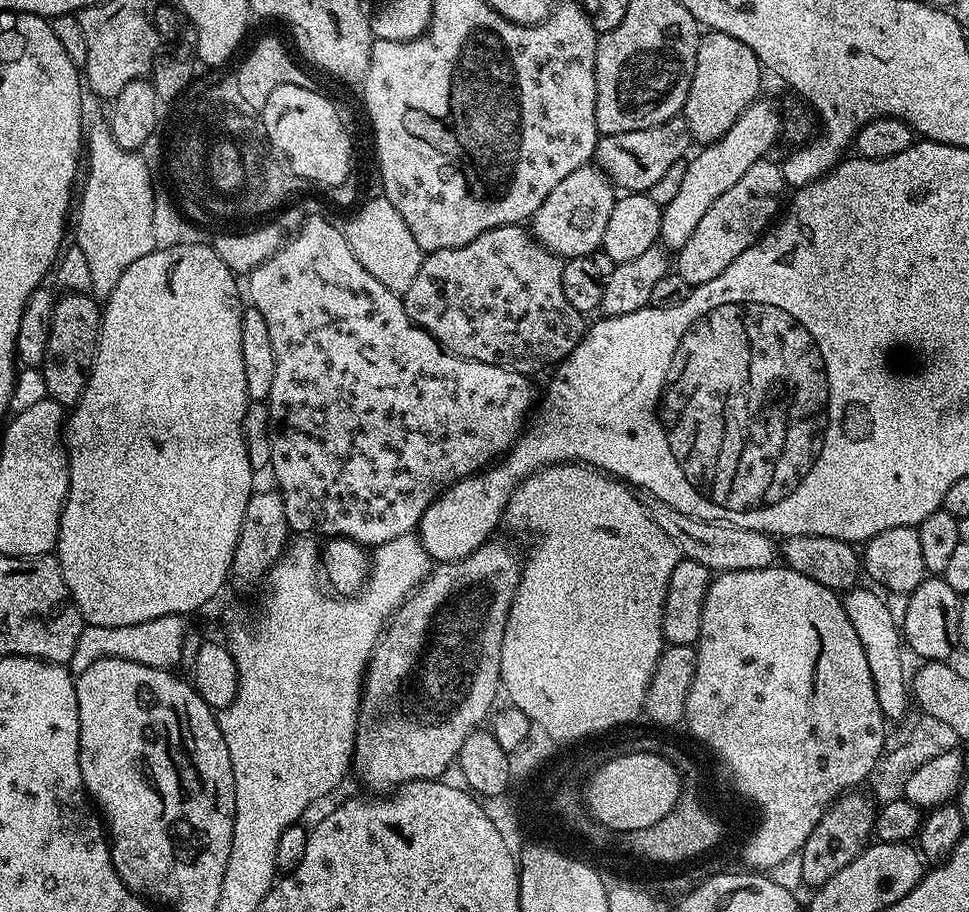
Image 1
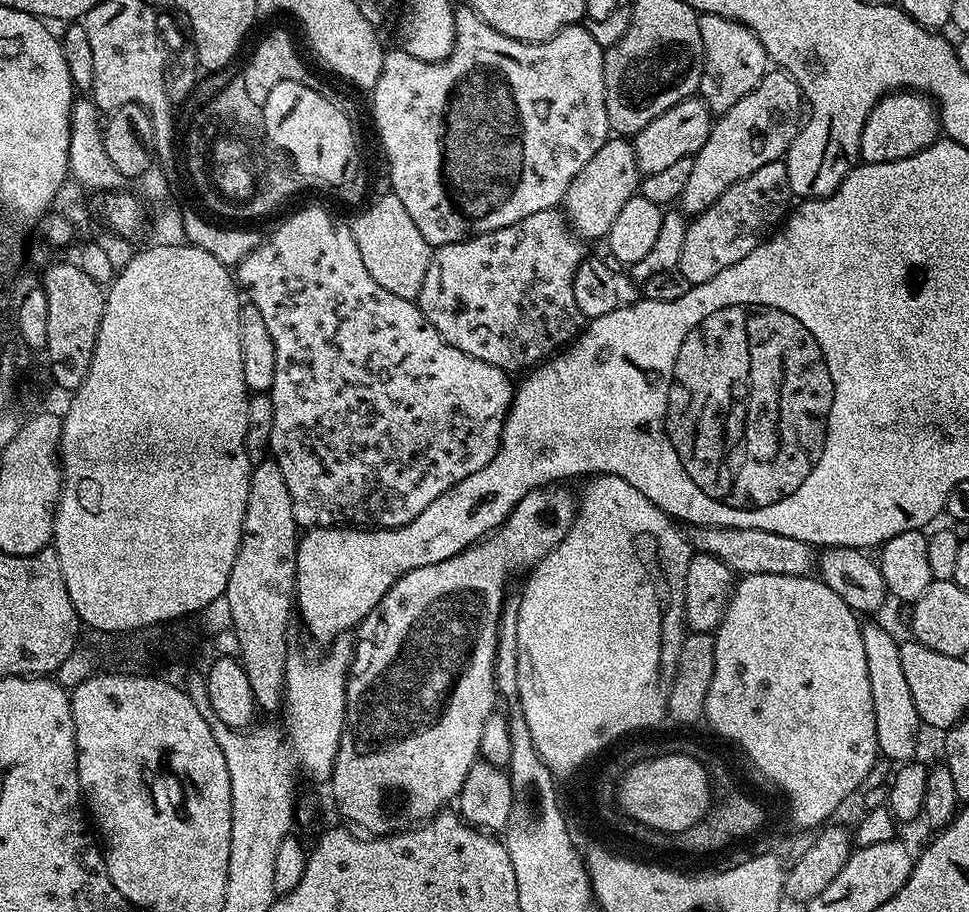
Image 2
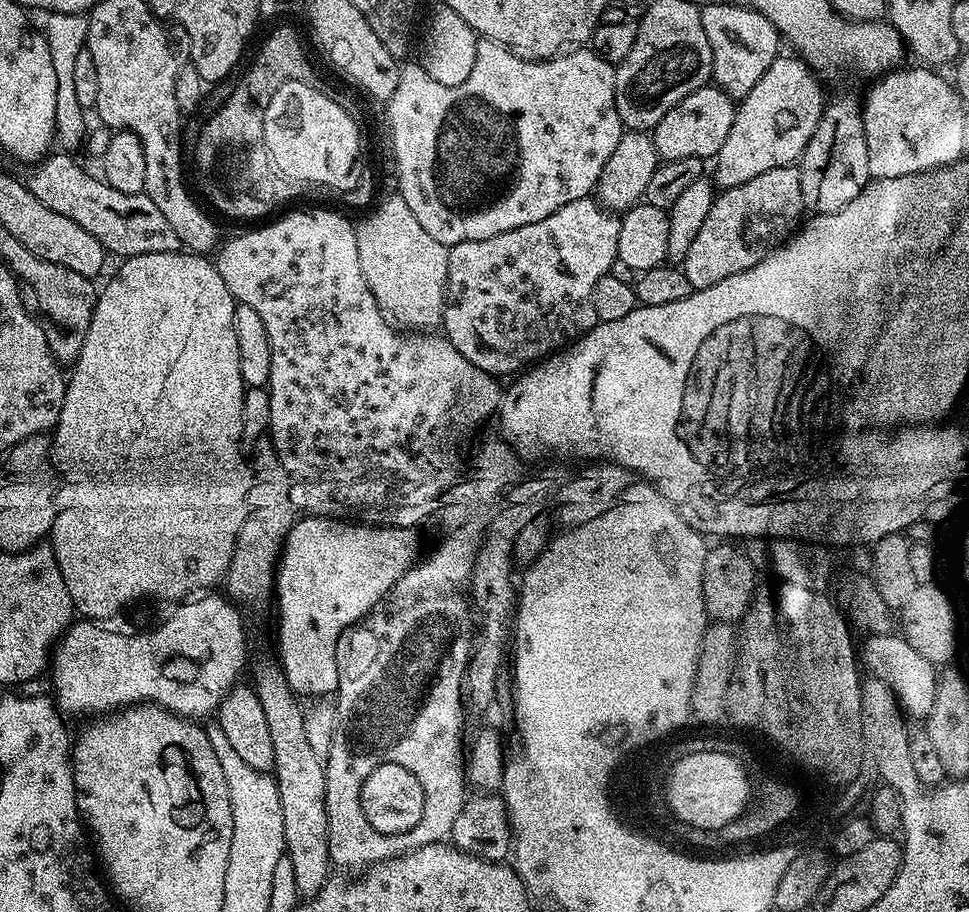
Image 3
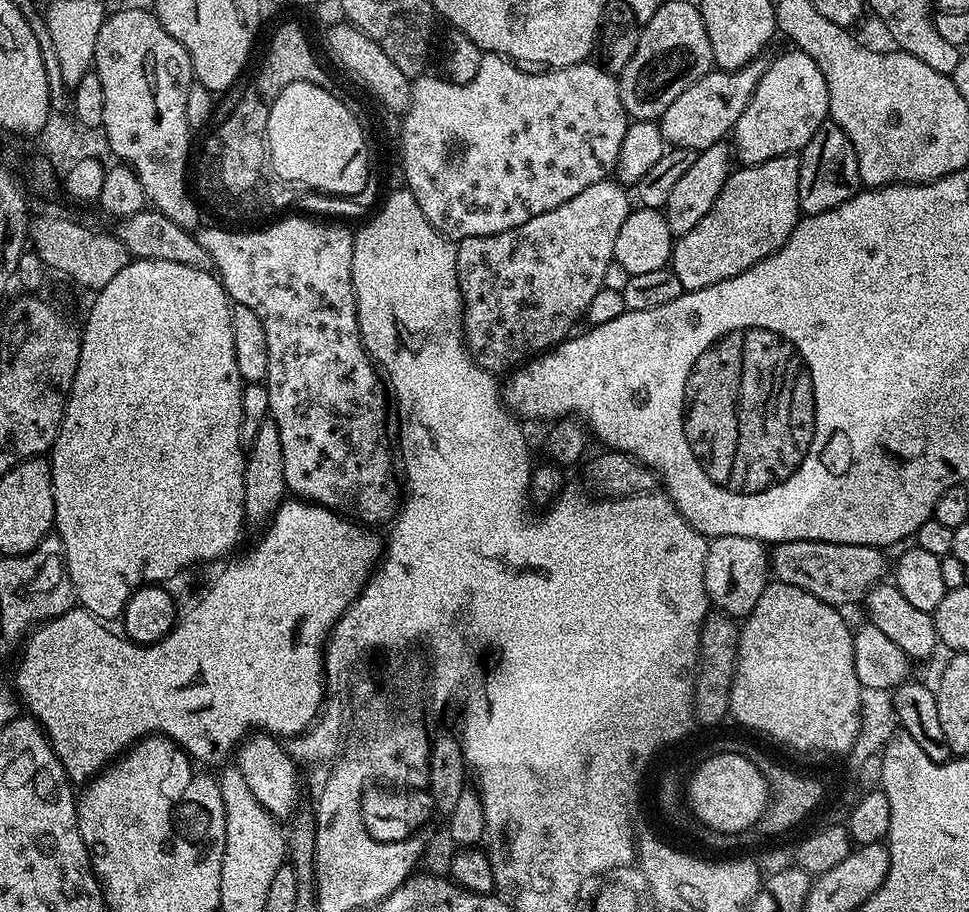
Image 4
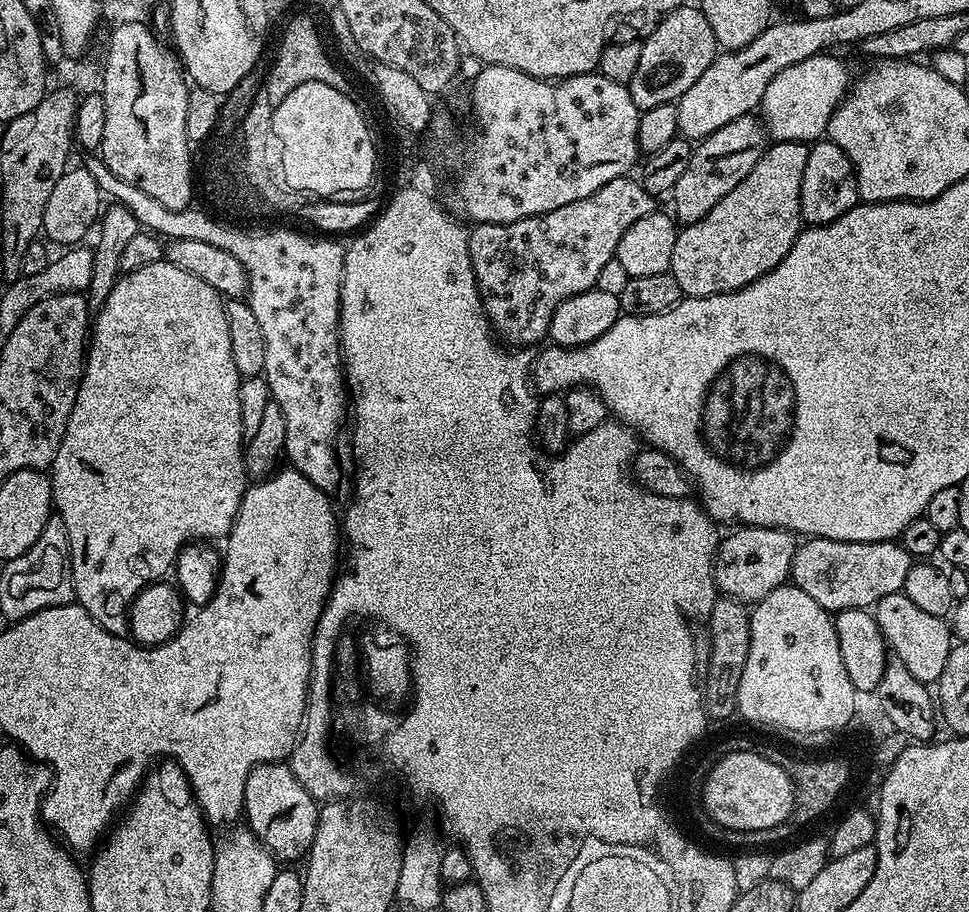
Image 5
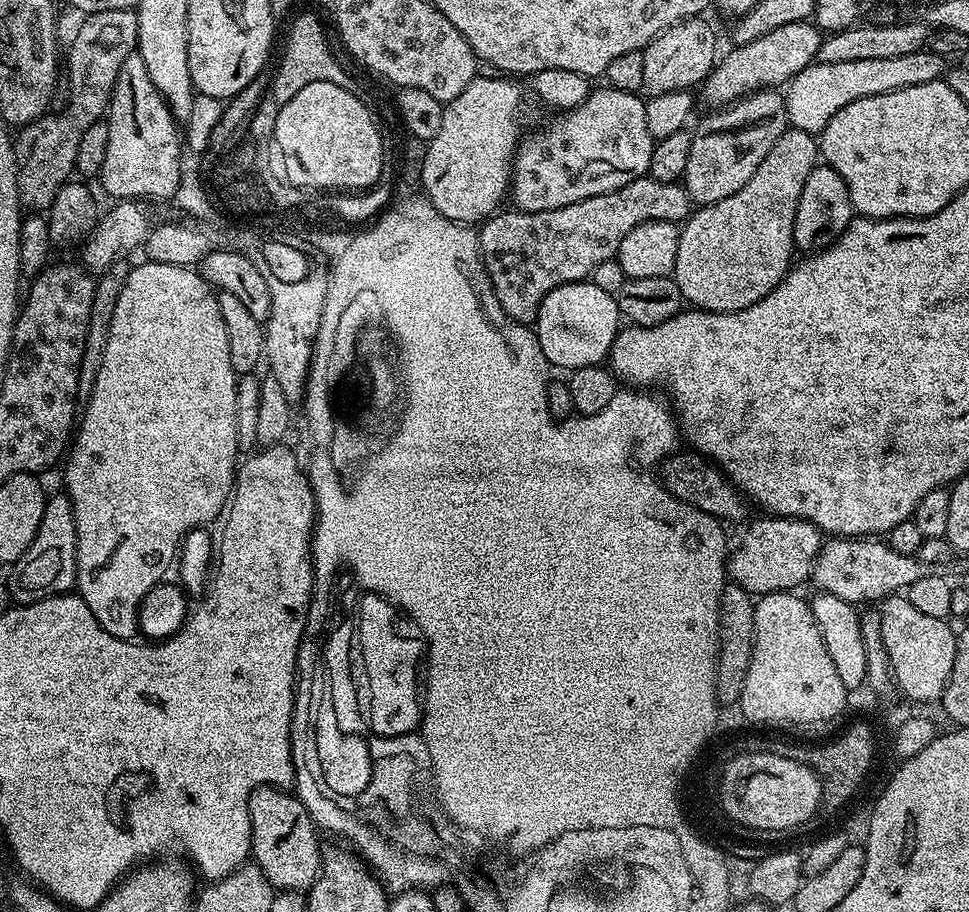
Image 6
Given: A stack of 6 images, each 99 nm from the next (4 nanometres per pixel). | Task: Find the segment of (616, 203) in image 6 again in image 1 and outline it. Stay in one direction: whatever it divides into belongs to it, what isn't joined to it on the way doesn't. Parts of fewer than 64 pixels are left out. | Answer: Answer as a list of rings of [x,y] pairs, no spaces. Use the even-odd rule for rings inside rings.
[[[503,224],[478,234],[478,238],[466,246],[427,253],[418,278],[414,278],[410,290],[402,294],[404,309],[419,328],[425,328],[445,350],[461,360],[477,360],[533,374],[565,360],[586,331],[585,313],[574,310],[574,306],[566,302],[562,291],[563,269],[564,260],[543,247],[527,227]]]

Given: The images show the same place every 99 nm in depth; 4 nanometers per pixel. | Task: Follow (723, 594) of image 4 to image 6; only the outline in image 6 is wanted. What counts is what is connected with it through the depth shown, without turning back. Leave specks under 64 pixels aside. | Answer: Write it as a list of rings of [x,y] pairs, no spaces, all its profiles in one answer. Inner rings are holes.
[[[791,516],[763,517],[748,528],[740,545],[731,549],[726,561],[726,572],[731,583],[742,586],[757,597],[768,592],[786,592],[799,589],[803,580],[812,575],[812,568],[822,547],[822,533],[809,520],[794,520]]]

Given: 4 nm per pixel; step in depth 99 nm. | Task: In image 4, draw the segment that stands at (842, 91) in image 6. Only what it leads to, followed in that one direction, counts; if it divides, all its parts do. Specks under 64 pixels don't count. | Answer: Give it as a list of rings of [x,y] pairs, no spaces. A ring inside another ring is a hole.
[[[799,50],[791,51],[782,53],[773,64],[769,63],[765,67],[746,110],[742,110],[742,118],[738,118],[734,129],[734,137],[736,136],[734,156],[737,161],[740,160],[741,165],[761,164],[775,156],[799,153],[829,119],[826,78],[822,78],[822,70],[818,70],[818,62],[814,62],[810,54]]]

